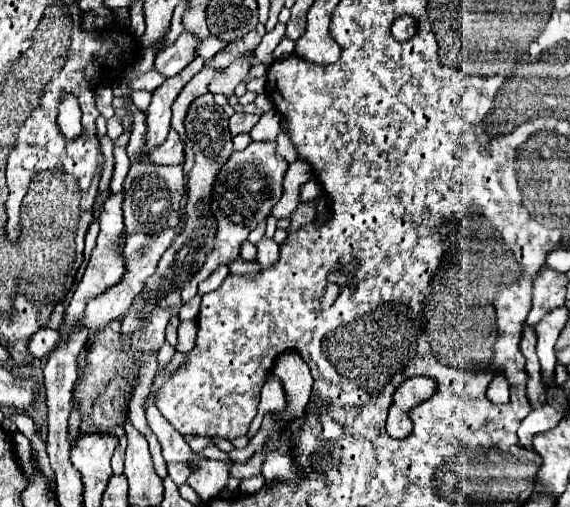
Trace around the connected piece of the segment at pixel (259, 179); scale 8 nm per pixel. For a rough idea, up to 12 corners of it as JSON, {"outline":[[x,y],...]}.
{"outline":[[275,141],[233,151],[217,173],[215,247],[183,303],[281,199],[287,161]]}

